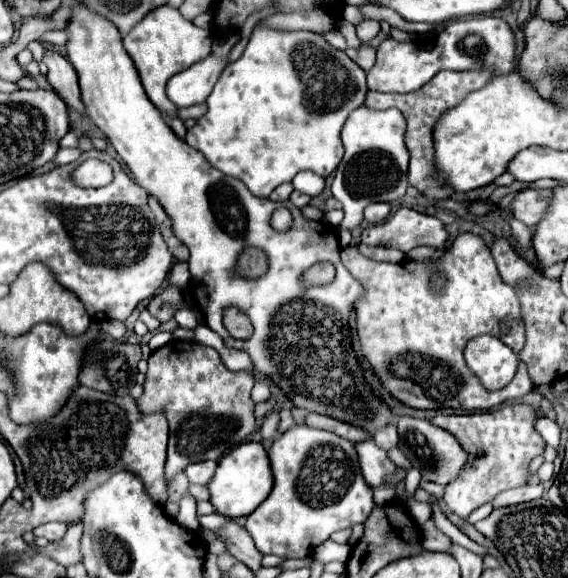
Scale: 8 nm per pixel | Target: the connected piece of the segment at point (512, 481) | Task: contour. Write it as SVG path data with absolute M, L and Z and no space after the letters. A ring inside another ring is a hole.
M503 403L497 409L485 411L485 413L475 413L475 415L437 415L431 419L433 425L443 427L445 431L451 431L451 435L455 435L459 439L459 445L467 451L467 467L463 467L463 471L459 473L459 479L455 479L453 483L449 483L445 487L445 503L447 507L457 513L459 517L469 517L469 513L473 513L477 507L489 503L499 491L505 491L509 487L519 487L525 485L529 479L529 463L531 459L535 459L537 455L543 453L543 437L535 431L535 419L537 419L537 411L527 405L527 403Z

